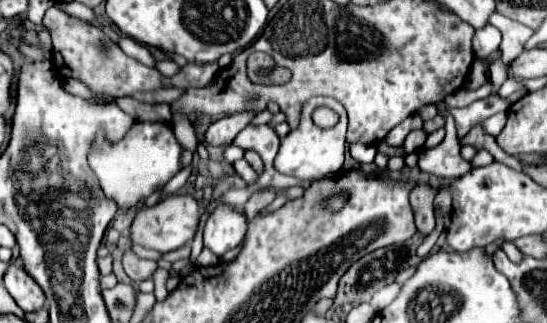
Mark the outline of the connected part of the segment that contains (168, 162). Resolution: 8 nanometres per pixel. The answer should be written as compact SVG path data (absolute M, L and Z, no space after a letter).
M135 123L133 129L125 135L125 139L121 139L115 145L107 145L107 141L103 137L99 137L95 143L95 149L89 155L89 165L95 171L105 195L109 199L115 199L119 207L127 209L127 207L135 207L135 203L139 203L139 199L149 197L159 185L167 183L181 169L179 159L181 159L181 145L177 143L173 129L167 123Z

